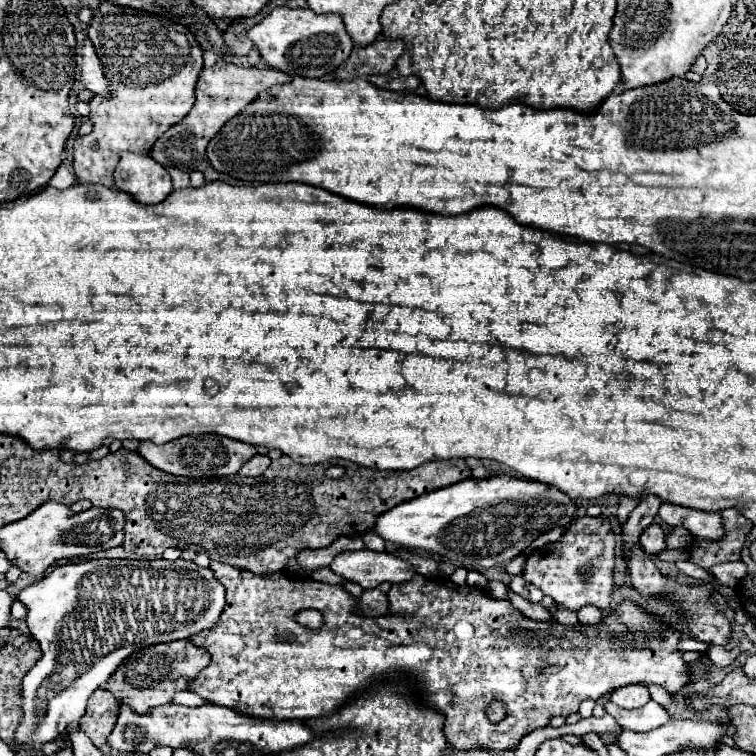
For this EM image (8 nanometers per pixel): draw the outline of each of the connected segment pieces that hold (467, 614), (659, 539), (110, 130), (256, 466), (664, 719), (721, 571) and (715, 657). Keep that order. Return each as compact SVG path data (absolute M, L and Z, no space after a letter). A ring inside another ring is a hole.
M210 562L210 568L214 570L214 576L218 576L218 580L222 580L222 584L226 586L226 608L224 608L224 612L220 616L218 628L200 632L194 638L190 638L190 642L206 648L212 654L212 662L208 664L208 668L204 668L190 682L188 690L196 692L198 696L206 698L212 704L228 706L228 708L234 708L238 712L248 712L250 716L270 716L274 720L324 718L324 716L330 716L330 714L338 712L344 704L348 704L356 696L364 694L372 686L376 686L376 684L380 684L384 680L390 682L392 678L402 678L414 690L418 690L418 692L414 692L414 696L418 696L418 702L422 702L424 706L430 706L432 710L444 714L444 736L446 736L450 746L454 746L454 748L472 748L474 744L482 744L482 746L486 746L490 750L498 750L500 752L500 750L516 748L524 734L528 734L528 732L532 732L536 728L548 726L548 720L552 716L568 716L572 712L578 712L578 706L584 700L600 700L604 694L610 694L616 688L622 688L622 686L628 686L628 684L644 684L644 686L656 684L656 686L662 686L664 690L668 690L670 694L676 694L682 688L686 688L690 684L690 678L692 678L688 662L684 662L684 658L682 658L684 652L678 650L682 634L676 628L672 628L670 624L666 624L658 614L652 614L652 612L640 608L632 600L624 600L616 610L604 612L604 616L602 616L602 620L598 624L582 624L582 622L578 622L576 626L566 626L566 624L560 624L556 620L548 620L548 622L532 620L532 618L528 618L522 612L512 610L512 608L510 608L510 612L506 612L506 600L494 598L494 596L490 596L488 592L484 592L480 588L456 586L456 584L452 584L450 578L440 578L440 576L426 578L426 576L418 574L414 580L390 588L390 592L388 592L388 610L390 612L388 614L382 614L382 616L362 616L356 610L358 608L358 598L352 596L350 592L346 592L344 586L330 586L330 584L318 582L314 578L308 578L308 576L300 578L300 576L294 576L294 574L288 574L288 572L254 574L254 572L242 570L242 568L236 568L236 566L228 566L228 564L222 564L222 562ZM304 608L314 608L314 610L322 612L324 626L320 630L302 628L300 624L296 624L292 620L294 612L300 612ZM494 700L500 700L500 702L506 704L506 718L504 718L504 722L498 722L498 724L492 724L488 720L488 716L486 716L488 704L494 702Z
M650 524L648 528L644 528L644 532L642 532L642 536L640 536L640 546L652 556L652 554L656 554L656 552L660 552L660 550L664 550L666 548L666 544L664 544L664 530L662 530L662 526L660 524Z
M102 2L94 12L88 38L104 64L114 92L112 98L94 96L90 102L94 130L74 140L74 172L80 184L114 186L112 174L122 152L150 154L154 142L190 112L196 80L204 68L204 50L186 26L178 22L160 24L156 14L110 2Z
M256 454L254 458L250 458L242 468L240 468L240 476L252 476L252 478L256 478L256 476L260 476L266 468L270 466L270 458L268 456L262 456L262 454Z
M650 700L648 704L644 704L642 708L638 710L622 710L622 708L616 708L614 704L606 702L604 704L606 712L612 714L616 718L616 722L624 728L624 730L634 730L634 732L650 732L654 728L660 728L668 722L672 722L672 716L668 714L668 710Z
M738 560L738 562L726 562L726 564L714 566L712 574L716 576L716 580L720 584L726 584L726 586L734 588L742 580L742 576L748 574L748 568L746 568L746 564L742 560Z
M709 645L706 653L716 666L727 667L739 655L739 650L726 650L723 646Z

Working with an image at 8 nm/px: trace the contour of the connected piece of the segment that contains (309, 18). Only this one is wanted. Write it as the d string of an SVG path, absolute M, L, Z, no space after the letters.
M286 6L274 8L262 22L252 26L248 30L248 38L254 42L268 68L302 78L322 78L326 74L332 74L350 56L354 46L350 44L350 36L346 36L346 28L338 14L316 14L310 8L286 8Z

